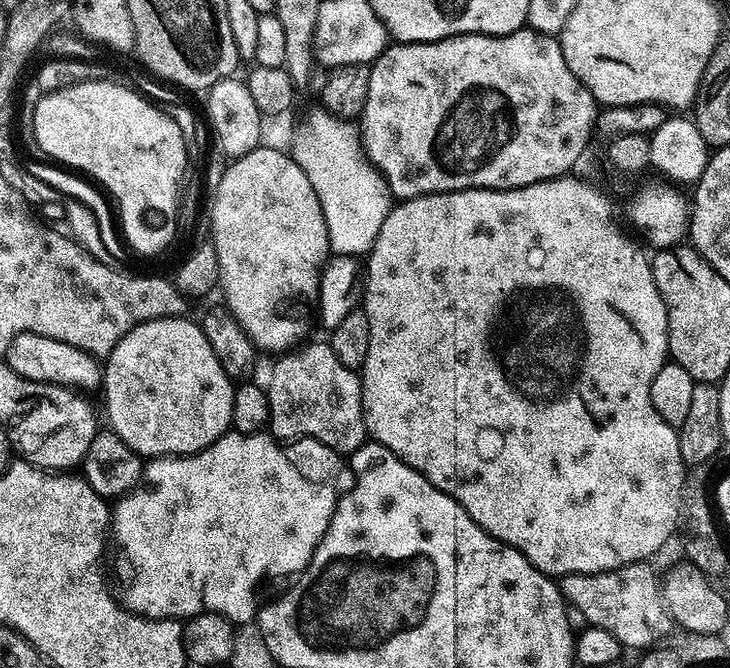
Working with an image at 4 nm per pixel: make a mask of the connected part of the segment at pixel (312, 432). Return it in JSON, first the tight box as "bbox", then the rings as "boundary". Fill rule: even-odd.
{"bbox":[266,343,366,454],"boundary":[[[331,343],[308,344],[305,348],[300,347],[296,346],[285,351],[277,359],[281,360],[272,368],[272,381],[266,384],[270,406],[267,431],[280,442],[302,438],[316,439],[341,454],[358,451],[366,443],[359,375],[353,369],[342,366],[342,362],[338,362],[338,354],[334,354]]]}

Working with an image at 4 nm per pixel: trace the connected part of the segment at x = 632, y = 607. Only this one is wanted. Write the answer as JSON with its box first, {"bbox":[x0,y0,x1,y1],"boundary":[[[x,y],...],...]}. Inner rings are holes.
{"bbox":[559,562,674,650],"boundary":[[[648,562],[627,564],[609,572],[570,574],[559,581],[560,595],[578,610],[593,628],[610,630],[625,649],[647,650],[673,631],[674,621],[664,602],[662,580]]]}

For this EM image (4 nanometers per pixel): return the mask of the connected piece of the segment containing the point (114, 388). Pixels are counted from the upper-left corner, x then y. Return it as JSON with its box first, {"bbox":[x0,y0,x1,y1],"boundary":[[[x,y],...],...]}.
{"bbox":[102,316,234,458],"boundary":[[[163,316],[134,326],[114,346],[102,364],[102,393],[108,411],[107,427],[141,458],[192,456],[229,431],[234,410],[234,382],[214,358],[199,323],[184,316]]]}

